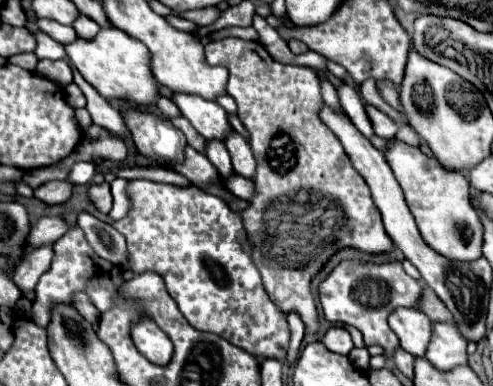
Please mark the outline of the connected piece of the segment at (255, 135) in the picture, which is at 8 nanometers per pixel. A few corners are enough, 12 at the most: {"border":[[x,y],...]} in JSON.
{"border":[[259,42],[205,46],[257,160],[241,212],[263,288],[307,334],[343,248],[389,254],[319,120],[319,76]]}

